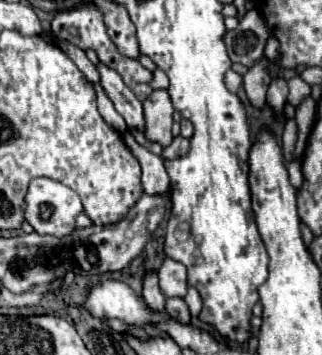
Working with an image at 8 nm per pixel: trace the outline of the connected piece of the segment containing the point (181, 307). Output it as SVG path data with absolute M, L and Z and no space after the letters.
M170 297L170 299L166 299L166 313L170 313L170 317L174 317L176 321L182 321L184 325L190 323L188 307L186 307L184 299L180 299L180 297Z

